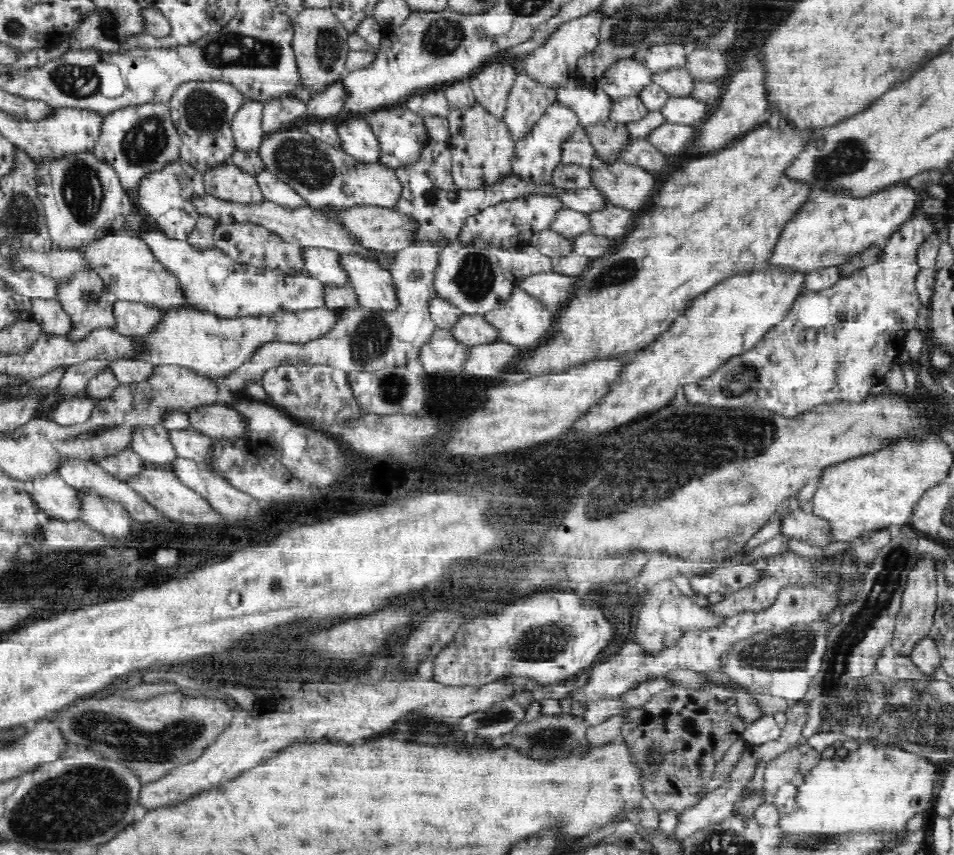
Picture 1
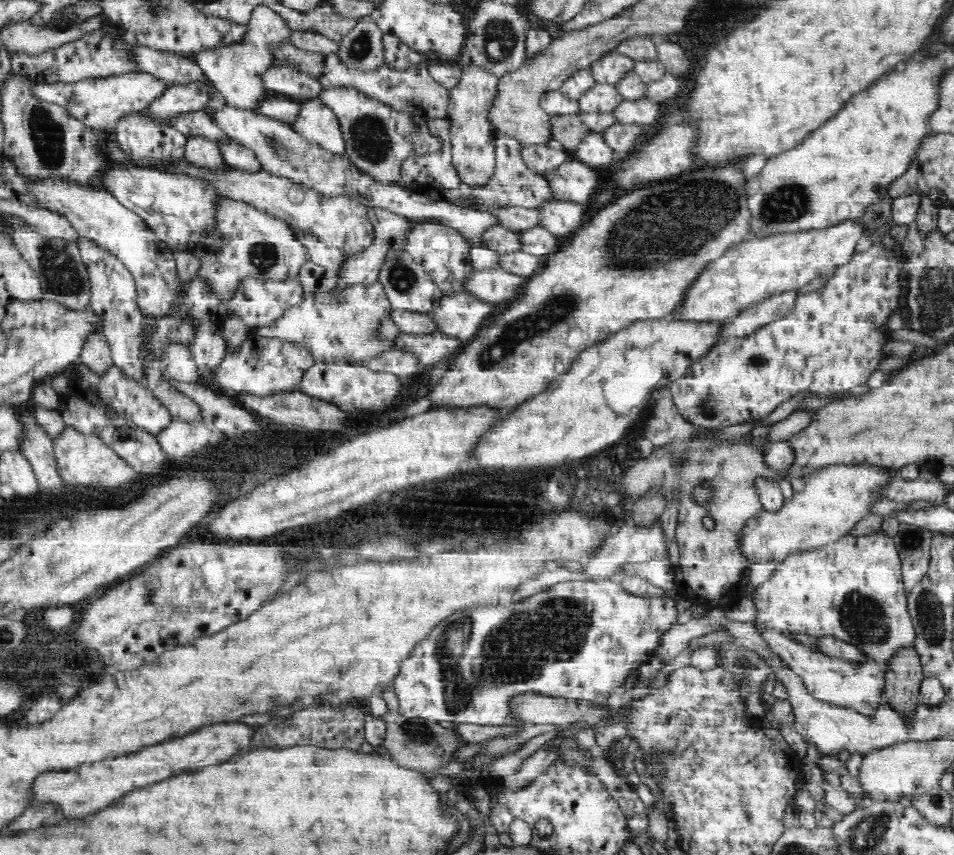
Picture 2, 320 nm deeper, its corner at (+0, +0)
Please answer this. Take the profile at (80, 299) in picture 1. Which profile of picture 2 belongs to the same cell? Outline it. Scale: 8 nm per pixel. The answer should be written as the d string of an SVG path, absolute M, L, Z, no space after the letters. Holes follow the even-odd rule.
M10 220L8 230L10 239L13 240L16 249L38 275L42 291L44 291L44 298L49 301L56 301L58 304L74 311L82 311L90 307L92 285L90 285L88 270L86 270L77 247L70 245L70 243L64 243L60 239L48 239L48 237L25 230L19 220Z

